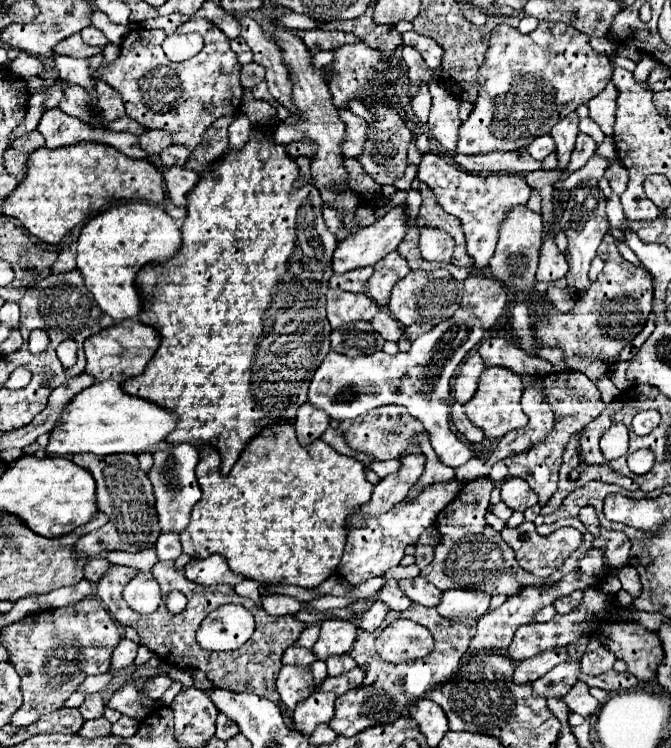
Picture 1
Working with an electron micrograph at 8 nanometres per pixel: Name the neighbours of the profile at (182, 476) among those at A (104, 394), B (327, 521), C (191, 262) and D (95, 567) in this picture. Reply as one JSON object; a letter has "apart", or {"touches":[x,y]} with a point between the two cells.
{"A":{"touches":[159,447]},"B":{"touches":[200,491]},"C":{"touches":[184,442]},"D":"apart"}

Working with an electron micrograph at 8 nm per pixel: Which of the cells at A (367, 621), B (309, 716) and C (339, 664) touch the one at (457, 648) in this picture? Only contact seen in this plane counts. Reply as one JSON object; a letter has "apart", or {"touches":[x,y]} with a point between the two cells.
{"A":{"touches":[378,627]},"B":{"touches":[334,710]},"C":{"touches":[353,659]}}

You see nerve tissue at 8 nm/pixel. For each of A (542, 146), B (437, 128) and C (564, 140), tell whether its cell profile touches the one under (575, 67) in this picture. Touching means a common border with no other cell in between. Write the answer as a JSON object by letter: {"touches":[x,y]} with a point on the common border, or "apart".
{"A":{"touches":[536,137]},"B":{"touches":[457,136]},"C":{"touches":[561,119]}}

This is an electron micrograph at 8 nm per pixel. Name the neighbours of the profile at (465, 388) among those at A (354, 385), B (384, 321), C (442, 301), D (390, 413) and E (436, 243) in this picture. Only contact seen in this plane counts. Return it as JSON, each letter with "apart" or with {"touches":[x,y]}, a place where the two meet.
{"A":{"touches":[468,354]},"B":"apart","C":"apart","D":"apart","E":"apart"}

